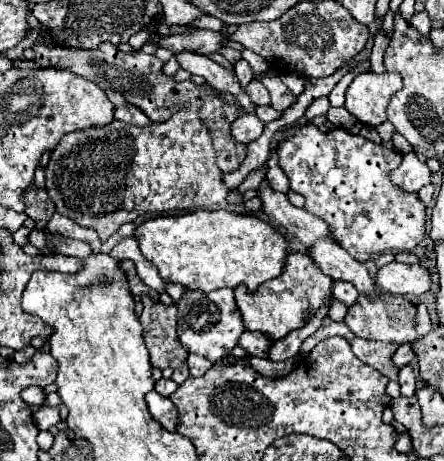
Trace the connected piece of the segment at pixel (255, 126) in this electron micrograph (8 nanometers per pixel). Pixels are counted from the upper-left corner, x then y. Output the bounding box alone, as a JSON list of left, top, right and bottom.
[231,114,265,144]

